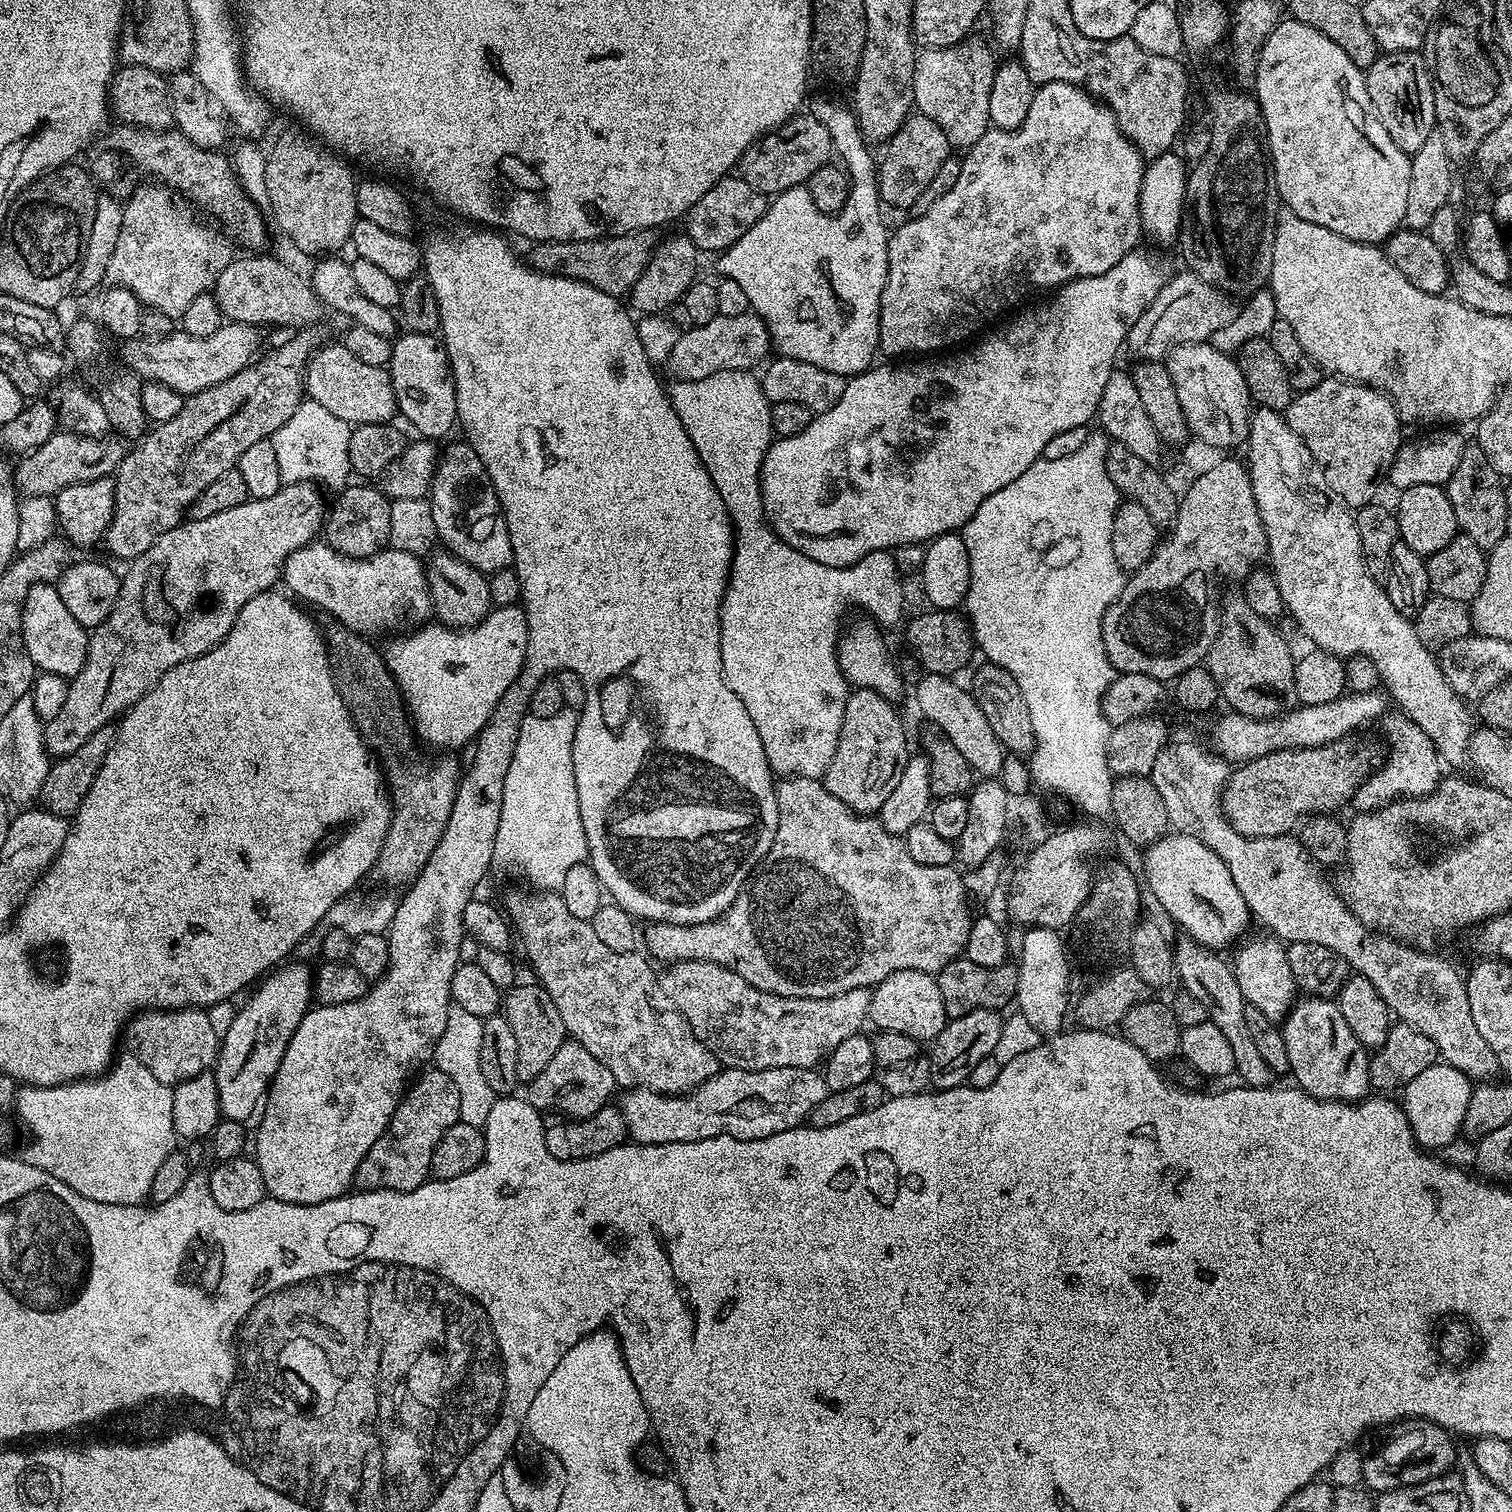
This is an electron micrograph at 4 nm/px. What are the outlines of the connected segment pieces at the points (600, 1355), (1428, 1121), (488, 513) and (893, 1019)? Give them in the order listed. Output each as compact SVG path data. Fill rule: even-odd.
M606 1328L596 1329L581 1337L559 1360L527 1411L525 1429L562 1464L565 1488L572 1488L572 1480L580 1480L580 1476L592 1480L592 1472L600 1472L600 1468L632 1467L636 1464L636 1448L650 1434L651 1420L626 1366L621 1341L614 1332L608 1331Z
M1443 1062L1431 1064L1426 1070L1422 1070L1422 1074L1418 1074L1418 1078L1410 1078L1410 1082L1403 1085L1402 1107L1421 1149L1444 1148L1455 1142L1456 1135L1461 1135L1473 1087L1473 1081L1462 1074L1462 1070Z
M467 442L443 449L430 489L439 543L478 571L491 574L513 563L512 543L500 499L482 466L482 458ZM444 543L444 544L443 544Z
M898 970L871 989L868 1020L873 1029L881 1032L906 1034L918 1042L931 1042L948 1023L942 990L938 990L936 976L922 970Z

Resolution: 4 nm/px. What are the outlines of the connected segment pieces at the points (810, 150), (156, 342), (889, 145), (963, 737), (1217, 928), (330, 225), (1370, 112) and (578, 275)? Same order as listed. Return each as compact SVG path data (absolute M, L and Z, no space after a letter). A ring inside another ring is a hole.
M797 114L785 124L764 133L746 149L738 165L738 175L741 180L750 182L754 190L771 198L791 188L807 185L810 174L814 174L818 166L829 163L833 156L830 133L826 127L809 114Z
M225 322L210 338L194 338L182 330L156 339L133 338L123 345L124 360L128 363L125 365L145 381L170 386L183 397L194 396L226 382L253 363L260 352L260 332L255 324Z
M910 114L898 131L894 133L883 145L884 157L878 160L878 175L881 201L889 208L907 210L926 190L930 178L942 162L950 155L950 145L946 134L942 134L942 126L934 122L934 118L926 118L919 114ZM889 204L889 206L888 206Z
M925 673L916 686L916 704L928 722L950 738L950 742L961 751L973 771L982 778L999 777L1004 765L1006 749L998 742L990 727L986 714L978 706L971 693L942 675Z
M1173 831L1149 844L1142 856L1147 891L1149 888L1156 895L1165 914L1174 923L1181 924L1193 940L1213 950L1224 950L1227 944L1235 945L1245 935L1243 932L1250 921L1246 898L1242 898L1238 886L1234 886L1226 862L1222 862L1206 842Z
M299 131L282 133L267 153L266 204L272 207L277 226L292 239L294 247L315 254L336 254L351 241L358 219L358 180L352 177L343 155L317 142L307 131Z
M1281 19L1280 23L1276 25L1276 29L1266 38L1260 56L1256 59L1254 95L1260 103L1260 109L1264 115L1264 125L1268 135L1268 152L1272 156L1274 178L1280 191L1283 207L1287 211L1298 214L1298 218L1302 218L1306 222L1314 222L1314 226L1326 226L1326 230L1334 230L1334 234L1342 234L1342 238L1350 238L1354 242L1363 244L1383 245L1389 236L1400 231L1406 214L1406 198L1410 194L1412 162L1409 153L1394 146L1394 138L1390 138L1390 134L1386 134L1386 126L1382 126L1382 122L1370 102L1370 94L1366 90L1362 69L1354 66L1354 62L1350 62L1350 58L1346 58L1346 53L1338 46L1334 46L1334 42L1330 42L1330 38L1326 38L1326 34L1297 20Z
M652 230L643 232L624 232L621 236L599 236L596 240L553 240L536 242L531 245L532 253L526 256L527 263L539 272L553 272L586 282L594 290L602 290L617 298L631 293L634 282L642 274L652 257L658 243L657 233Z

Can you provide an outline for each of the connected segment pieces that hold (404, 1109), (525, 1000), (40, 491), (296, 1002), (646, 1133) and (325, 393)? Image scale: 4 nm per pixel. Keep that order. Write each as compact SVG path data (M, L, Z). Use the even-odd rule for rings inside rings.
M424 1070L411 1081L400 1105L388 1123L388 1129L370 1146L366 1158L358 1162L355 1187L361 1192L412 1192L422 1186L432 1171L434 1146L442 1142L442 1134L460 1120L458 1087L437 1070Z
M517 983L507 989L502 996L502 1014L510 1022L510 1030L514 1030L514 1039L518 1041L518 1058L516 1059L516 1079L520 1082L530 1082L546 1070L546 1062L554 1058L558 1046L566 1039L562 1014L558 1014L558 1006L546 994L539 983Z
M57 430L46 442L42 442L42 446L38 446L36 451L19 457L20 465L17 463L14 468L14 483L24 496L55 497L56 493L61 492L66 486L74 486L78 482L90 482L103 476L112 476L124 461L126 446L124 448L123 443L125 444L123 439L112 434L101 437L83 436L77 432Z
M281 963L267 973L251 989L252 997L237 1010L228 1029L225 1032L223 1029L214 1075L220 1095L220 1115L225 1120L248 1122L252 1115L257 1115L282 1062L282 1054L286 1054L286 1046L290 1046L290 1038L294 1030L298 1030L298 1022L302 1022L313 1003L313 969L292 963Z
M724 1068L695 1092L678 1096L665 1096L663 1092L652 1092L648 1088L633 1088L623 1093L618 1107L629 1137L637 1144L698 1142L715 1136L757 1140L801 1127L810 1110L814 1110L828 1093L823 1075L811 1068Z
M330 342L313 353L303 382L311 403L326 406L330 414L349 425L389 423L397 415L391 371L359 361L342 342Z

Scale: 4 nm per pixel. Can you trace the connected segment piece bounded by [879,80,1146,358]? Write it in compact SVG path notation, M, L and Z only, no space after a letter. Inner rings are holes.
M1065 80L1039 85L1034 94L1034 102L1030 102L1030 114L1026 114L1026 122L1022 122L1022 126L1018 126L1013 132L989 127L988 132L982 134L982 138L978 138L978 142L974 142L971 148L963 153L954 186L950 186L950 190L946 190L946 194L942 194L942 198L938 198L938 202L934 202L934 206L930 206L930 210L922 214L922 218L905 219L905 224L896 233L892 232L887 237L888 273L880 299L879 351L885 352L888 355L885 357L888 358L904 358L907 357L904 356L907 352L936 354L941 350L963 345L963 340L967 336L975 337L987 320L994 319L999 312L1004 312L1007 308L1015 309L1015 304L1023 296L1028 296L1031 292L1040 292L1043 288L1055 290L1061 284L1068 284L1078 278L1106 274L1110 266L1118 266L1118 262L1122 262L1122 258L1126 258L1126 254L1139 245L1136 243L1139 242L1140 236L1142 237L1140 191L1145 167L1146 161L1140 149L1129 142L1126 134L1122 134L1116 115L1086 89Z

